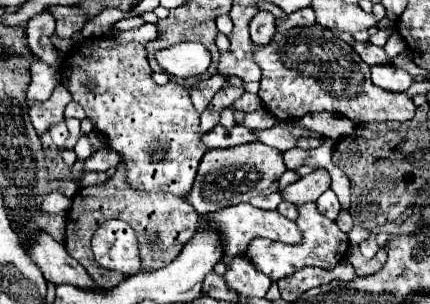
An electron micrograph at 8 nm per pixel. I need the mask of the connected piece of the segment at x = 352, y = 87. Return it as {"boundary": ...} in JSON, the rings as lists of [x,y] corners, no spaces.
{"boundary":[[[314,23],[310,27],[296,27],[284,33],[276,31],[268,45],[252,45],[254,61],[262,69],[258,97],[262,105],[280,121],[294,121],[306,113],[336,113],[348,117],[352,123],[382,123],[382,121],[408,121],[414,117],[414,103],[406,93],[392,93],[378,89],[370,81],[370,65],[366,65],[360,55],[342,39],[338,39],[330,29]]]}

